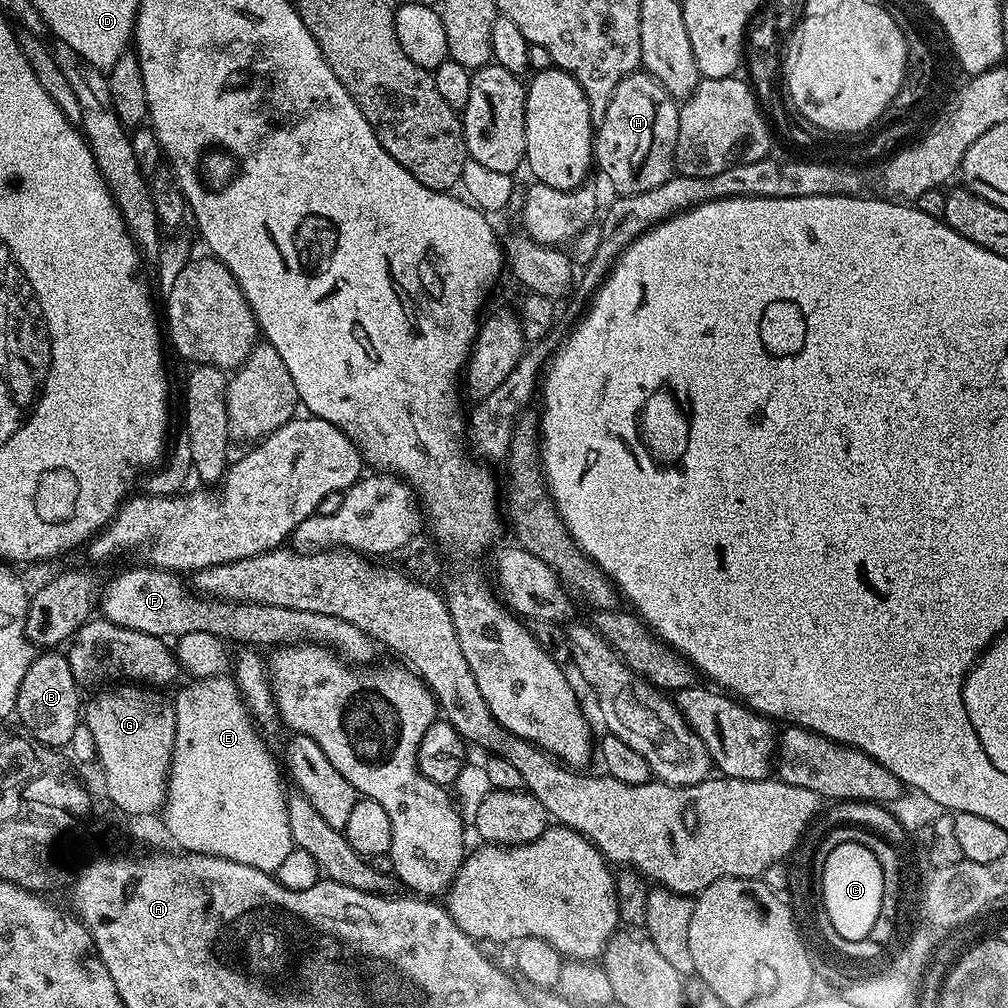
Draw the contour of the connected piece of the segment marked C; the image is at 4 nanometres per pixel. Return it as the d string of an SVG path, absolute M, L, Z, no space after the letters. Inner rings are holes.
M850 841L836 846L831 851L822 874L822 894L826 914L830 914L830 922L834 922L834 930L838 930L842 938L869 939L871 930L879 918L883 886L882 867L866 846Z

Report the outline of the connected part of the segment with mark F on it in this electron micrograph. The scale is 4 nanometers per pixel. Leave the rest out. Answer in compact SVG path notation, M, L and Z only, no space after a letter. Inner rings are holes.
M143 566L144 568L132 568L129 572L120 572L112 581L105 583L98 605L103 619L118 625L119 628L129 628L135 632L141 632L147 636L161 638L179 638L186 634L205 632L214 634L225 642L238 640L242 646L260 646L256 644L272 644L271 646L283 646L286 644L322 644L331 648L345 661L355 665L364 666L368 660L378 651L372 637L367 636L358 626L346 622L342 618L334 618L330 614L314 614L310 610L290 610L282 606L266 606L265 604L238 604L235 600L217 600L206 595L193 594L186 587L179 575L174 572L165 572L163 568Z

